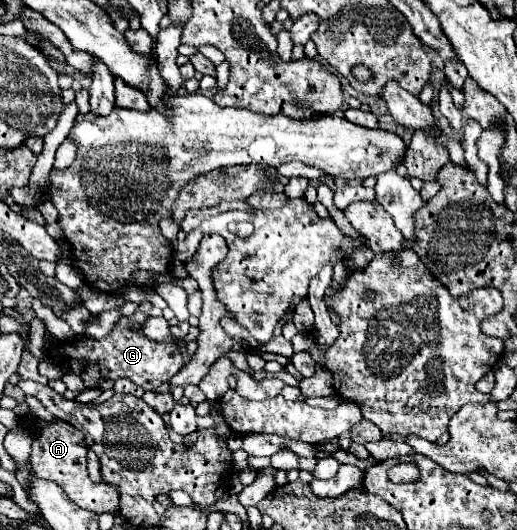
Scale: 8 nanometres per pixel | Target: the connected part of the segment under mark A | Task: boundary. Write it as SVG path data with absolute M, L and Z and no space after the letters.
M29 416L29 424L27 424L29 432L35 434L33 440L33 448L31 448L31 468L33 472L43 478L43 480L51 480L55 484L59 484L63 488L63 492L81 508L103 514L103 512L115 512L119 508L119 494L113 486L105 486L105 484L95 484L89 478L87 472L87 452L89 446L83 438L83 432L77 430L75 426L71 426L69 422L57 420L57 422L43 422L39 418Z

